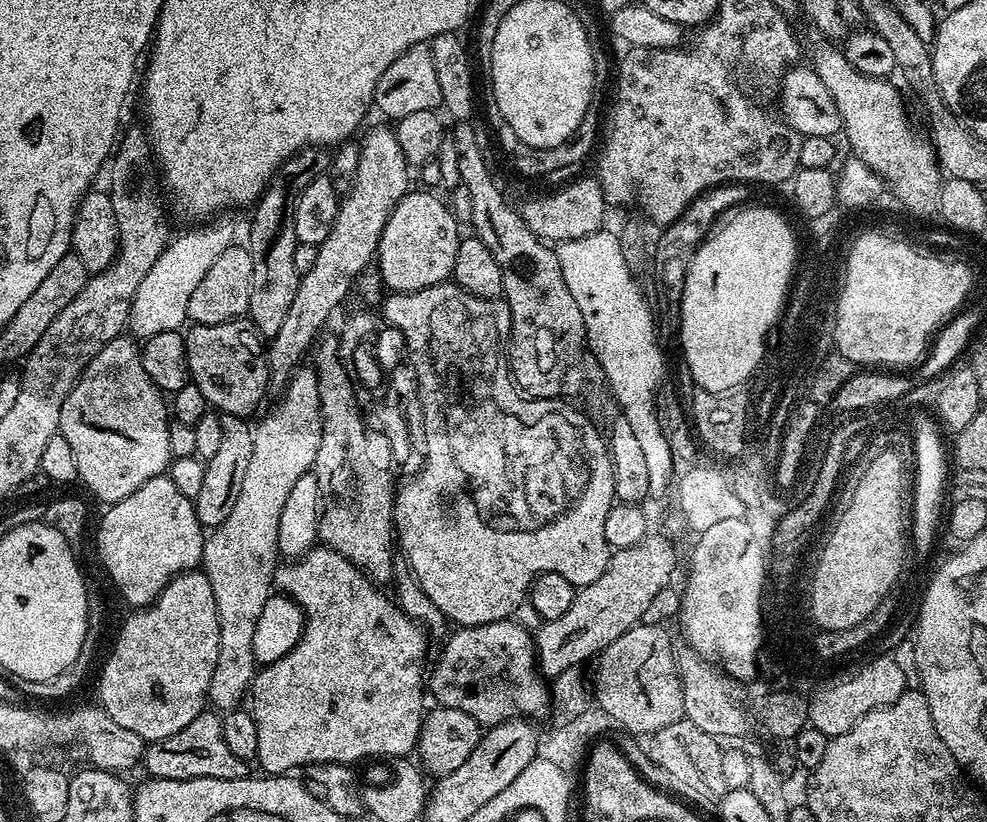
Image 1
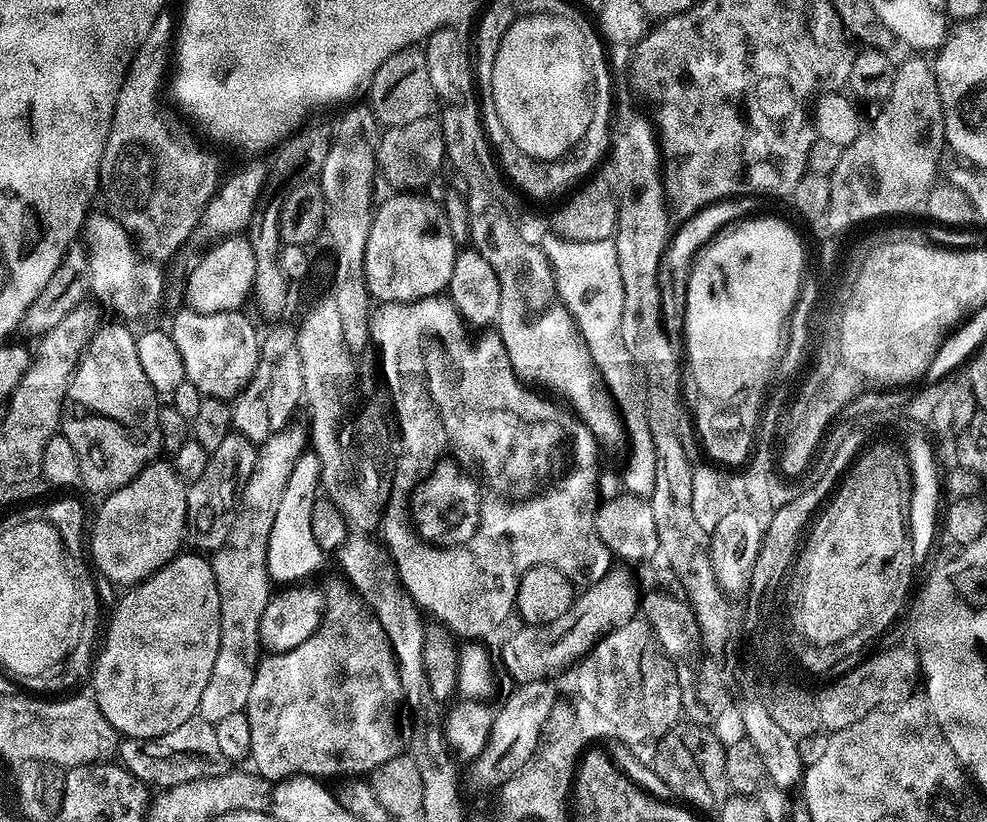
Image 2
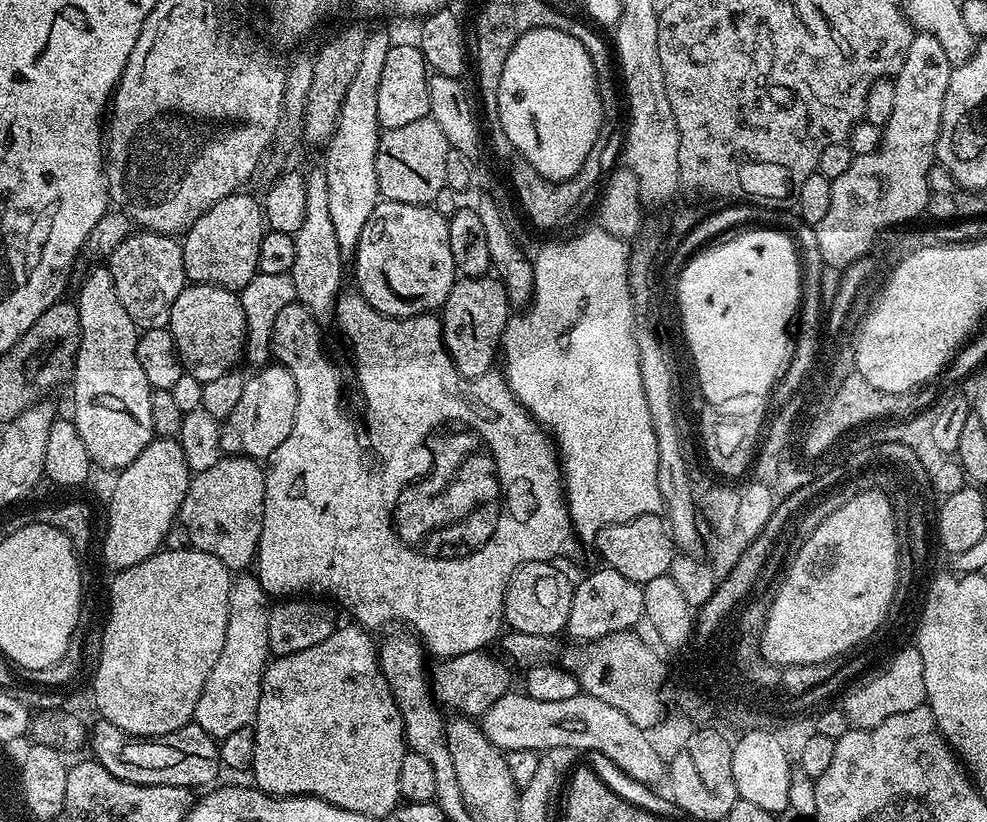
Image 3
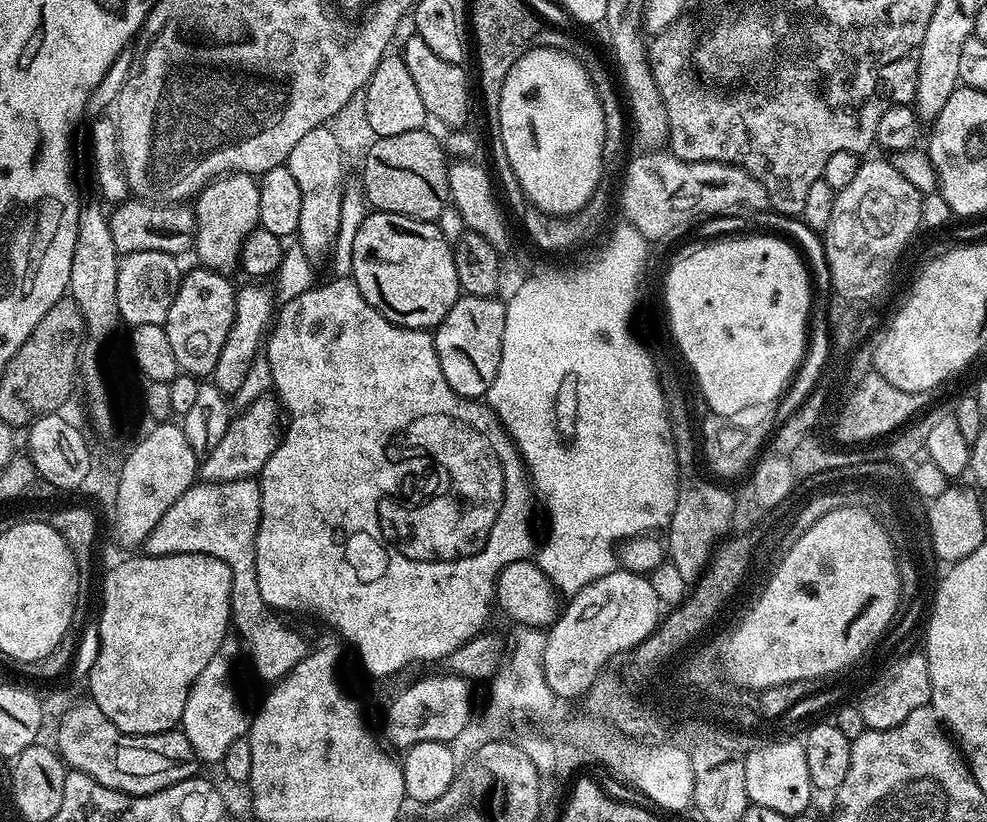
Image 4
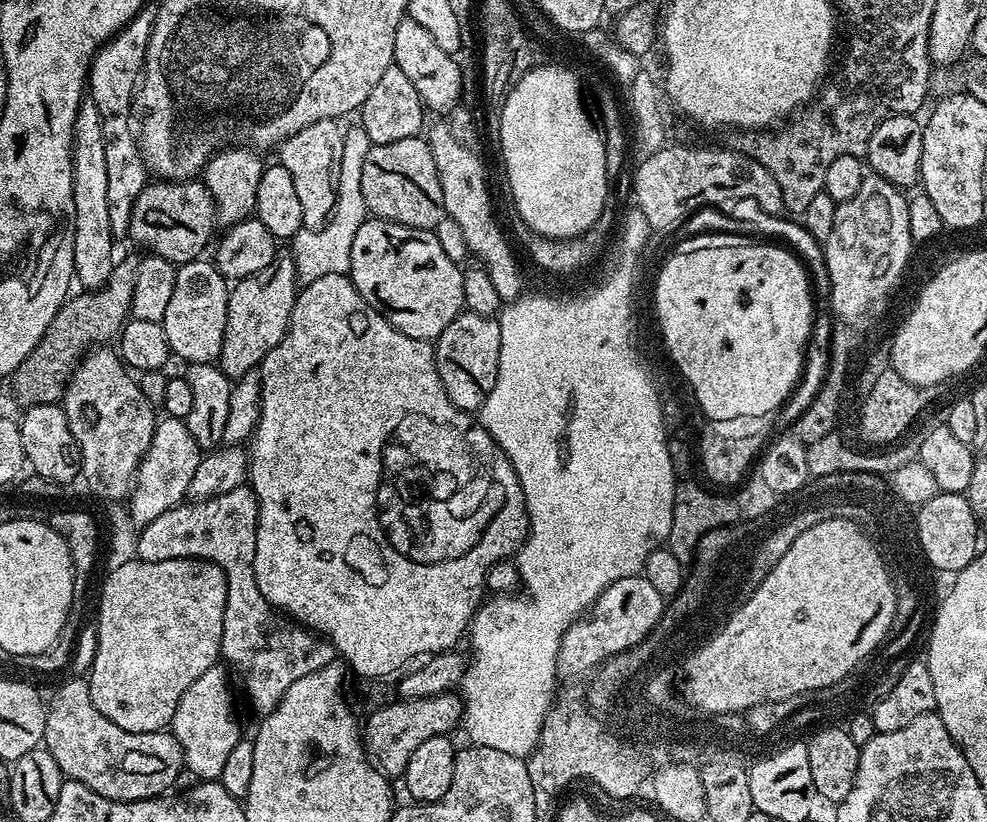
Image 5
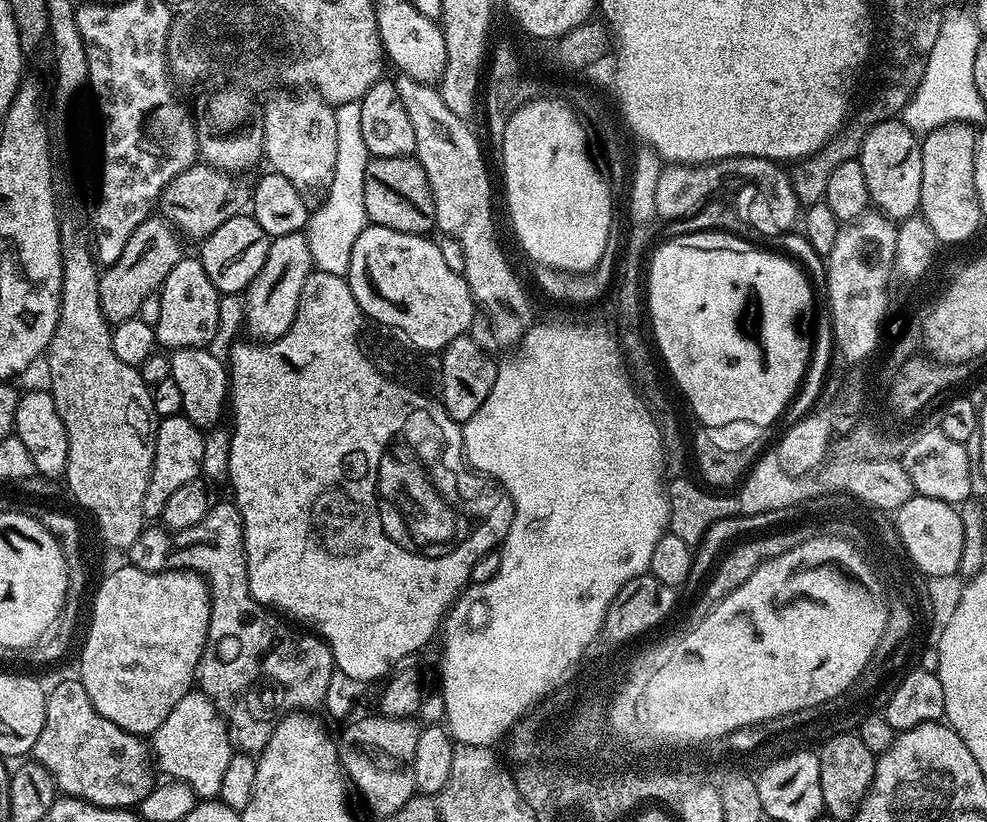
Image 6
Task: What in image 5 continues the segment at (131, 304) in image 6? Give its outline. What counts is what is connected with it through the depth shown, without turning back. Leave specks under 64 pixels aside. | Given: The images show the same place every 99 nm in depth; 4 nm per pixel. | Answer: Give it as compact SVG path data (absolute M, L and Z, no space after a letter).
M135 259L124 260L121 264L120 261L113 263L112 273L103 288L80 294L84 296L73 295L64 301L58 314L54 314L54 322L46 326L46 334L42 334L38 346L34 346L32 353L16 367L16 371L10 377L12 392L21 404L21 409L30 409L35 404L63 401L68 379L72 377L72 370L82 354L87 353L97 342L108 342L104 340L110 339L111 336L112 339L119 337L132 311L136 267Z

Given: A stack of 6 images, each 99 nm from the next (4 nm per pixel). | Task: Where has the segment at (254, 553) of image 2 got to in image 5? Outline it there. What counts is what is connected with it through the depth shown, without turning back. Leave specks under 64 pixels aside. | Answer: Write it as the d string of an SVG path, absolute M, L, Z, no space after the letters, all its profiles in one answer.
M223 667L207 668L201 676L194 678L190 690L182 694L178 710L174 710L170 731L182 746L187 771L192 771L196 775L195 779L200 782L219 781L230 750L242 739L240 720L232 705L232 688L228 680L229 673Z

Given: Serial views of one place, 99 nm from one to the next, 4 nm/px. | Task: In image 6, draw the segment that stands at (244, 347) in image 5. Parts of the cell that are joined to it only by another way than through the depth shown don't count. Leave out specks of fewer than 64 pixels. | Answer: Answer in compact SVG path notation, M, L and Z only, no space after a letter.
M303 232L282 234L270 239L270 250L266 250L266 262L262 270L251 280L242 293L244 299L244 324L256 342L271 342L282 338L298 314L298 302L306 278L314 270L310 246Z

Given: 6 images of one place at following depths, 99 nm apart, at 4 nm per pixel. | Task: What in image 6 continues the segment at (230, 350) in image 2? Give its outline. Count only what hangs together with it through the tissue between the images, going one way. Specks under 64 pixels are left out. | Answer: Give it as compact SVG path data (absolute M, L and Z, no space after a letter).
M182 258L170 274L166 274L159 289L161 302L159 319L155 326L156 343L161 349L208 348L220 328L220 300L222 294L210 282L210 274L202 266L199 258Z

